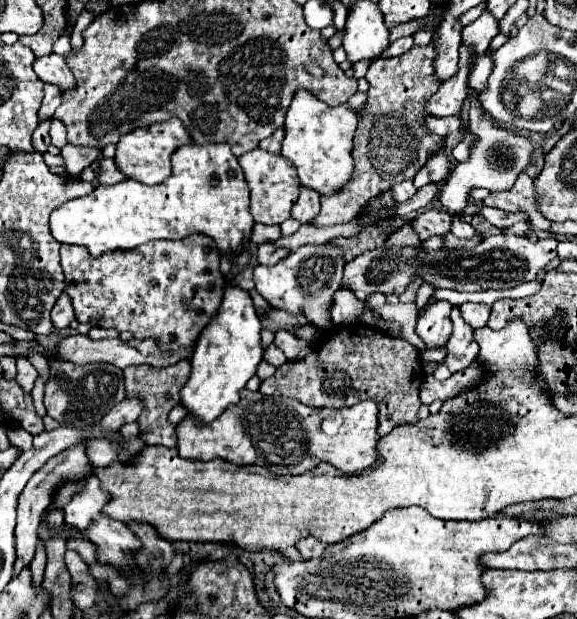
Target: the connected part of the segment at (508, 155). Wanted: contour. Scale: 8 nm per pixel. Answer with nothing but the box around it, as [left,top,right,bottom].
[440,51,532,213]

